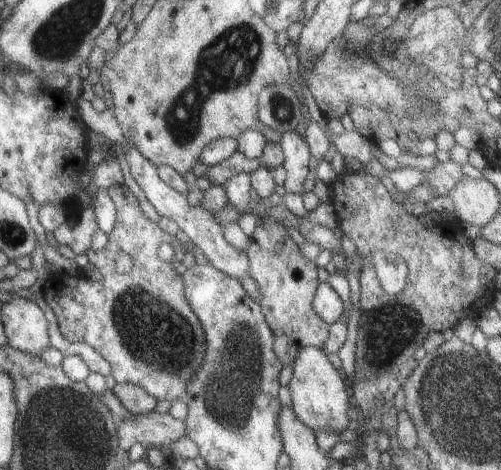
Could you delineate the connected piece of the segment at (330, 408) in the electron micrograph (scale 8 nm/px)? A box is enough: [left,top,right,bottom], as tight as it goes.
[288,346,354,434]

